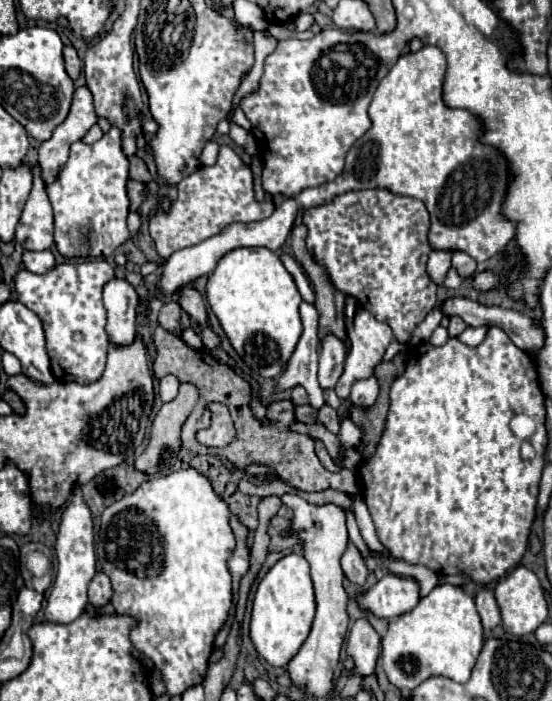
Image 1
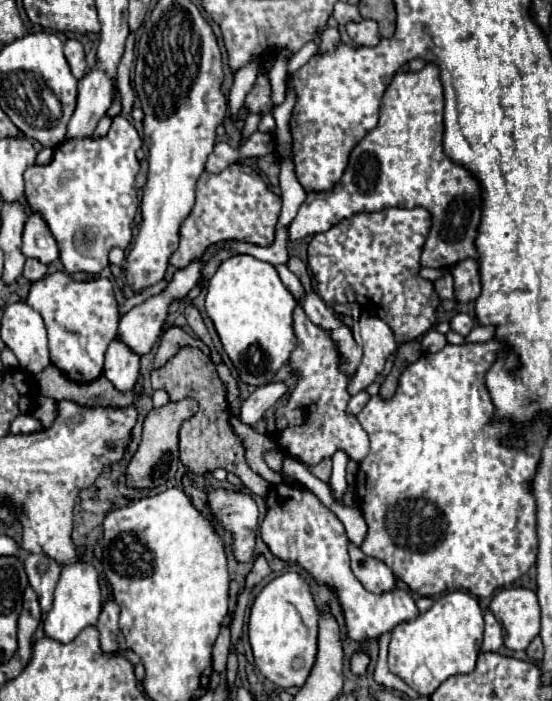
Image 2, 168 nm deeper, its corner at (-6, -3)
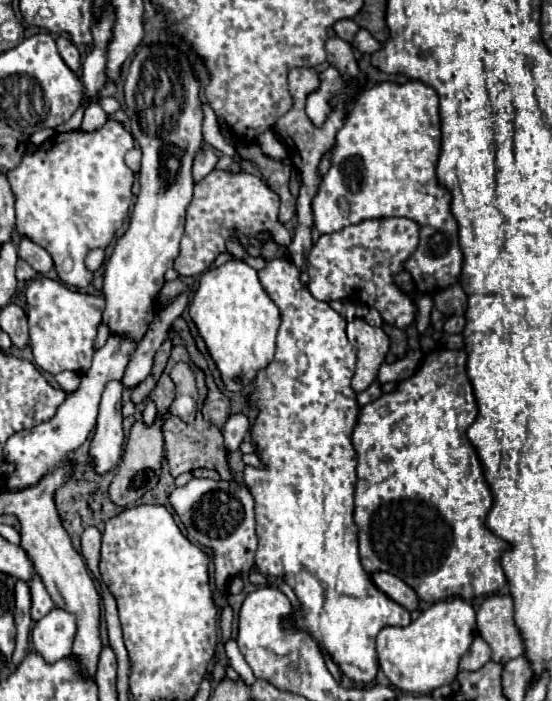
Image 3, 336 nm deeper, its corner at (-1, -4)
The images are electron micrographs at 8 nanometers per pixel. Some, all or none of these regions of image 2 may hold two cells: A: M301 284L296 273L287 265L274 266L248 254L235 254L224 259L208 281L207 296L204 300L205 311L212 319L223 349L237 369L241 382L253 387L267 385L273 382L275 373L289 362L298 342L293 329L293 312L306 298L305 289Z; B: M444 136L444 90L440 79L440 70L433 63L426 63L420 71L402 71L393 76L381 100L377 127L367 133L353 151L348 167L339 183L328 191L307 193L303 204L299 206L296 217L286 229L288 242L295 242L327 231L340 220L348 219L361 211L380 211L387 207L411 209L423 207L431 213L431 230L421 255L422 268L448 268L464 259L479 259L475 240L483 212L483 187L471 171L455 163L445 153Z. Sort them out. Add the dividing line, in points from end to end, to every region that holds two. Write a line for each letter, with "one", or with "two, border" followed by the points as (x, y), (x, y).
A: two, border (275, 266), (274, 268), (283, 285), (298, 303)
B: one

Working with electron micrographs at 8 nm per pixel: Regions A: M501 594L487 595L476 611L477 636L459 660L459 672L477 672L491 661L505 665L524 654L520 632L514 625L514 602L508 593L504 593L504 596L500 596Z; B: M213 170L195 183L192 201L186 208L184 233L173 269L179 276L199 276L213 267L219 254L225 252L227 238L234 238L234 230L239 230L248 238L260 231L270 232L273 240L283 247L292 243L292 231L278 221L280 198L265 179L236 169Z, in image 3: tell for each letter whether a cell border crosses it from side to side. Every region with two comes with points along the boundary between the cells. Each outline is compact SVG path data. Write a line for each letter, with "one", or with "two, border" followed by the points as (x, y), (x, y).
A: two, border (477, 635), (489, 647), (491, 660)
B: one

